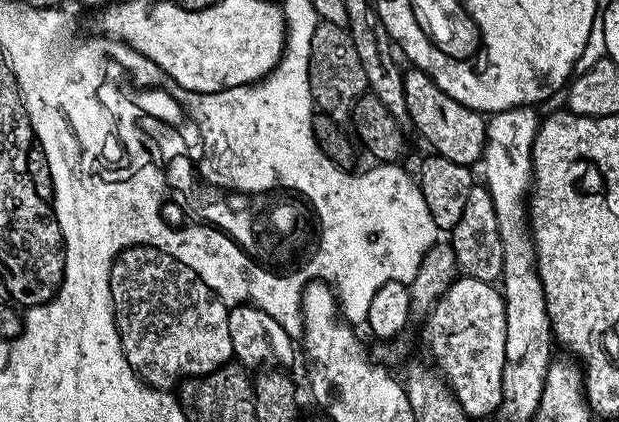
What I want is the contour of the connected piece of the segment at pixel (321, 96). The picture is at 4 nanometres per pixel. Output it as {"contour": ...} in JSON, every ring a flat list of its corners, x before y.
{"contour":[[318,20,315,35,311,35,309,82,314,106,320,112,331,115,331,119,342,123,352,118,355,103,368,90,369,84,363,63,359,59,359,51,355,51,355,43,344,24]]}

